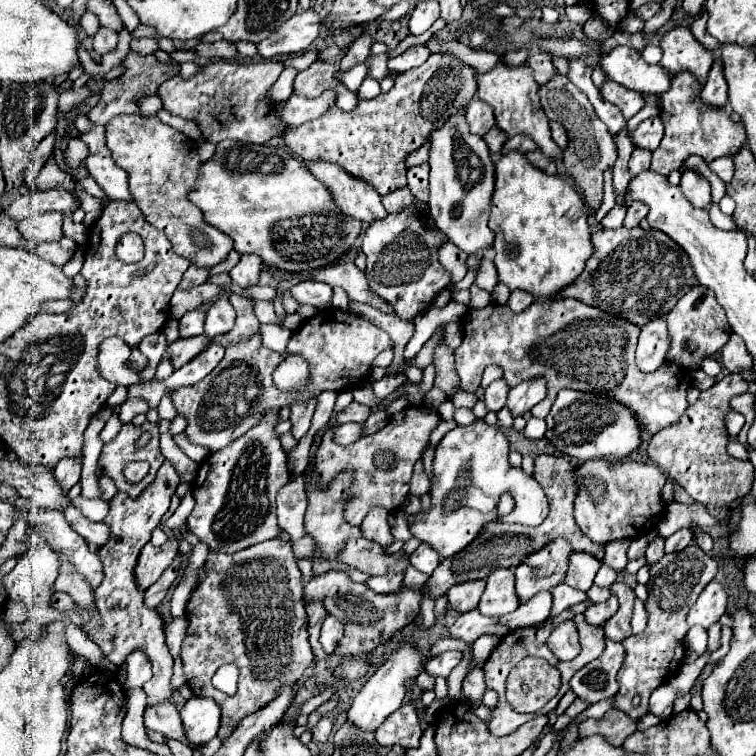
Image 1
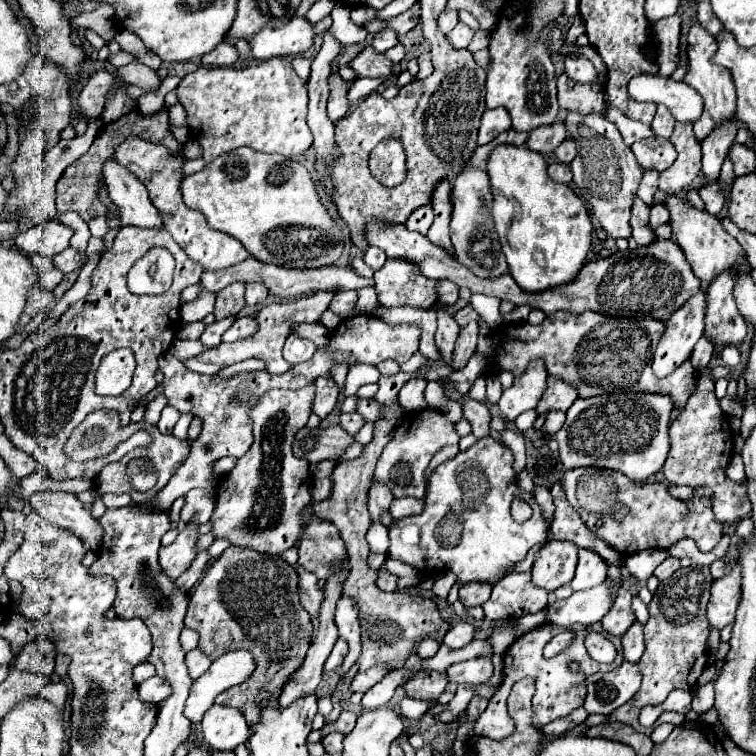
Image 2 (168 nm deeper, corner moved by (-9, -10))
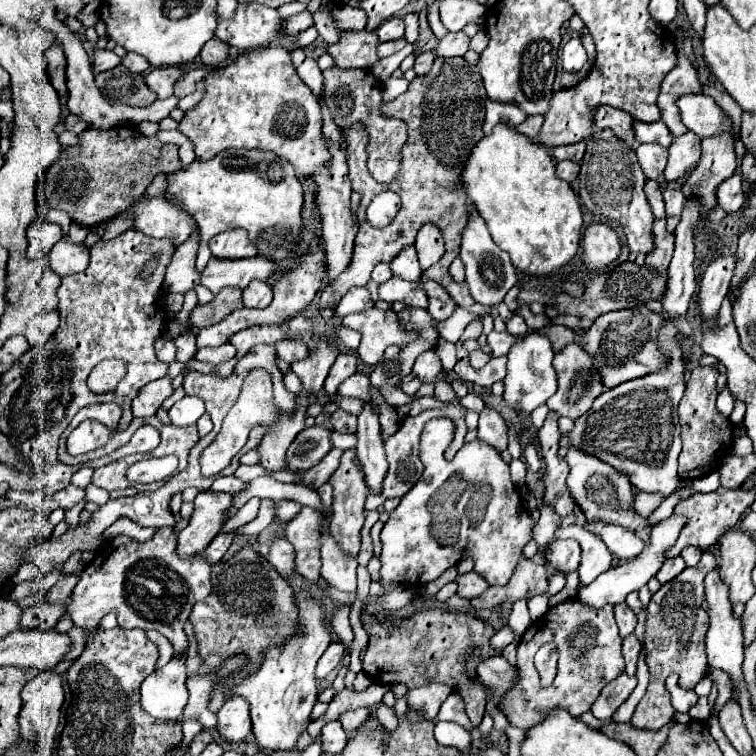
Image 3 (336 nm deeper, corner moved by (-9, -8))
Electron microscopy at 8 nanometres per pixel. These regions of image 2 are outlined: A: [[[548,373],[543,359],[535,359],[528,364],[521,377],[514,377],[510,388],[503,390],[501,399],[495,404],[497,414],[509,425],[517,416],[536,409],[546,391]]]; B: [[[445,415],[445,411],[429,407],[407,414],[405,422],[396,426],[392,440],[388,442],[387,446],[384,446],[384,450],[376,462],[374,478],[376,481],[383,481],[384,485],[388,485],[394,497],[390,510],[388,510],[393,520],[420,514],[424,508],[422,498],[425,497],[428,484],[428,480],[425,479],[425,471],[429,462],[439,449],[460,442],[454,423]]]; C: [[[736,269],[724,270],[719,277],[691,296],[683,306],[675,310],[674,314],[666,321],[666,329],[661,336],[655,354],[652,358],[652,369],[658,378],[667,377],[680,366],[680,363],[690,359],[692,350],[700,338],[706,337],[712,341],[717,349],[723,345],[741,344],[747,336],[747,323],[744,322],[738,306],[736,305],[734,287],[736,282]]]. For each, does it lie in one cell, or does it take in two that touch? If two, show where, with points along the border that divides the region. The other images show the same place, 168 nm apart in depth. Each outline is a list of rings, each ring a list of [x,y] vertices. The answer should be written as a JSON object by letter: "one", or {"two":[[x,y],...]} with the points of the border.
{"A":"one","B":{"two":[[394,499],[403,496],[421,499]]},"C":{"two":[[708,285],[706,288],[705,313],[703,315],[704,336]]}}

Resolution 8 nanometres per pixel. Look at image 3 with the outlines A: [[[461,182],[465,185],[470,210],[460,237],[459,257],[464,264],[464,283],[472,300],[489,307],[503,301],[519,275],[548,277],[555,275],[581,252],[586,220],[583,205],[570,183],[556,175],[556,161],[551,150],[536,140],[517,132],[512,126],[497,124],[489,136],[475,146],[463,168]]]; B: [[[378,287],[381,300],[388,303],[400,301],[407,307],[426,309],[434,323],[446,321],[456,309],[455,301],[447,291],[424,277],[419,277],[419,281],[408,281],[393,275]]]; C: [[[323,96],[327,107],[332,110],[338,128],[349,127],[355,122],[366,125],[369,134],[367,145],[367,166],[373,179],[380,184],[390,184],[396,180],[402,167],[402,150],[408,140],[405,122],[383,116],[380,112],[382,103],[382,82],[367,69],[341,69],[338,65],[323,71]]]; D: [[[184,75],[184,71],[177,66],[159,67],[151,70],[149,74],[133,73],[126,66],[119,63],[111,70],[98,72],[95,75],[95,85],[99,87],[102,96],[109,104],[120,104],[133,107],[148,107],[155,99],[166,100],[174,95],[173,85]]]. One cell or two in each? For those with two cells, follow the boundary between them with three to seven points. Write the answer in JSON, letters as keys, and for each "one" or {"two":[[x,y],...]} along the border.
{"A":{"two":[[470,205],[474,207],[486,225],[490,237],[507,253],[512,266],[520,274]]},"B":{"two":[[419,281],[427,296],[428,303],[426,308]]},"C":"one","D":{"two":[[144,76],[144,84],[156,98]]}}

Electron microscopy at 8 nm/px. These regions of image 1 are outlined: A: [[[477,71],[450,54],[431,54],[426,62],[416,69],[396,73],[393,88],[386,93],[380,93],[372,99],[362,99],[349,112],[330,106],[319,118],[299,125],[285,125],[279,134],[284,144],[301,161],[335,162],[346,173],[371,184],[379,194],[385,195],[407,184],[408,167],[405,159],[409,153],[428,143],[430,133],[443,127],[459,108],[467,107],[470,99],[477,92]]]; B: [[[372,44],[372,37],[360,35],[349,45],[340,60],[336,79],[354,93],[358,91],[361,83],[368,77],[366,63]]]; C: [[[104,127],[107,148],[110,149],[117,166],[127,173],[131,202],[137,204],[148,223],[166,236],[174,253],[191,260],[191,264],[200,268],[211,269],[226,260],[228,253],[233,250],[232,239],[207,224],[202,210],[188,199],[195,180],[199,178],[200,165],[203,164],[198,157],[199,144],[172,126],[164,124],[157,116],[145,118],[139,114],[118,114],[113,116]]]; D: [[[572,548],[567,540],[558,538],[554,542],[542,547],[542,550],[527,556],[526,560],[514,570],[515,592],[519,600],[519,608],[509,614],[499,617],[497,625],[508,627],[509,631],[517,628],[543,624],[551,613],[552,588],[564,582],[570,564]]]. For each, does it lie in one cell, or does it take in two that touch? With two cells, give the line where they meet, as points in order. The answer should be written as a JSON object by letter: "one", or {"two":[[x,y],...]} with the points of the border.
{"A":"one","B":{"two":[[365,64],[359,63],[345,71],[337,72]]},"C":"one","D":{"two":[[549,591],[537,591],[519,605]]}}

